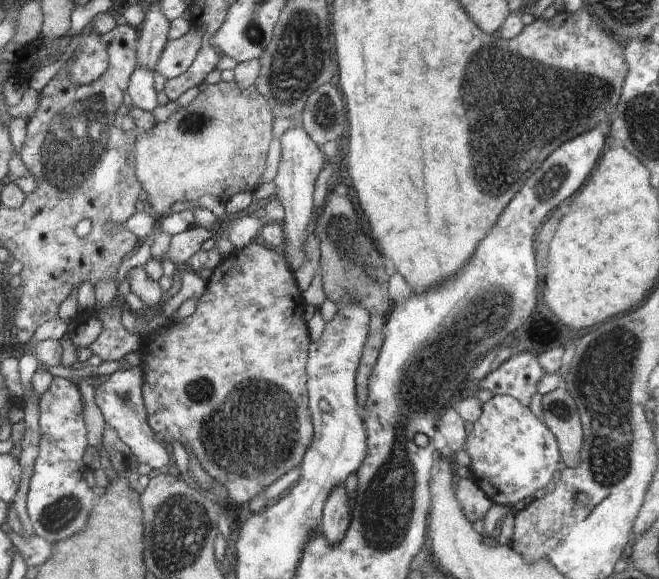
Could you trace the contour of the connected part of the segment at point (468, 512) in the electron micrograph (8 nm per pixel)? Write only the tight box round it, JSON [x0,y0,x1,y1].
[453,478,493,524]

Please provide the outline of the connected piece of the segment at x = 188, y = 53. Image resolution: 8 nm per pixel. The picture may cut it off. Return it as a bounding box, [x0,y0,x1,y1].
[153,26,206,80]

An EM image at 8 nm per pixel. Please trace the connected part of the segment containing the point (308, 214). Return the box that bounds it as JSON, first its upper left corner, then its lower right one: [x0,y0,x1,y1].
[273,126,325,271]

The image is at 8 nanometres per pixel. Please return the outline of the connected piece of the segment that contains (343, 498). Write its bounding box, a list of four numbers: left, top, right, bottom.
[321,484,351,544]

